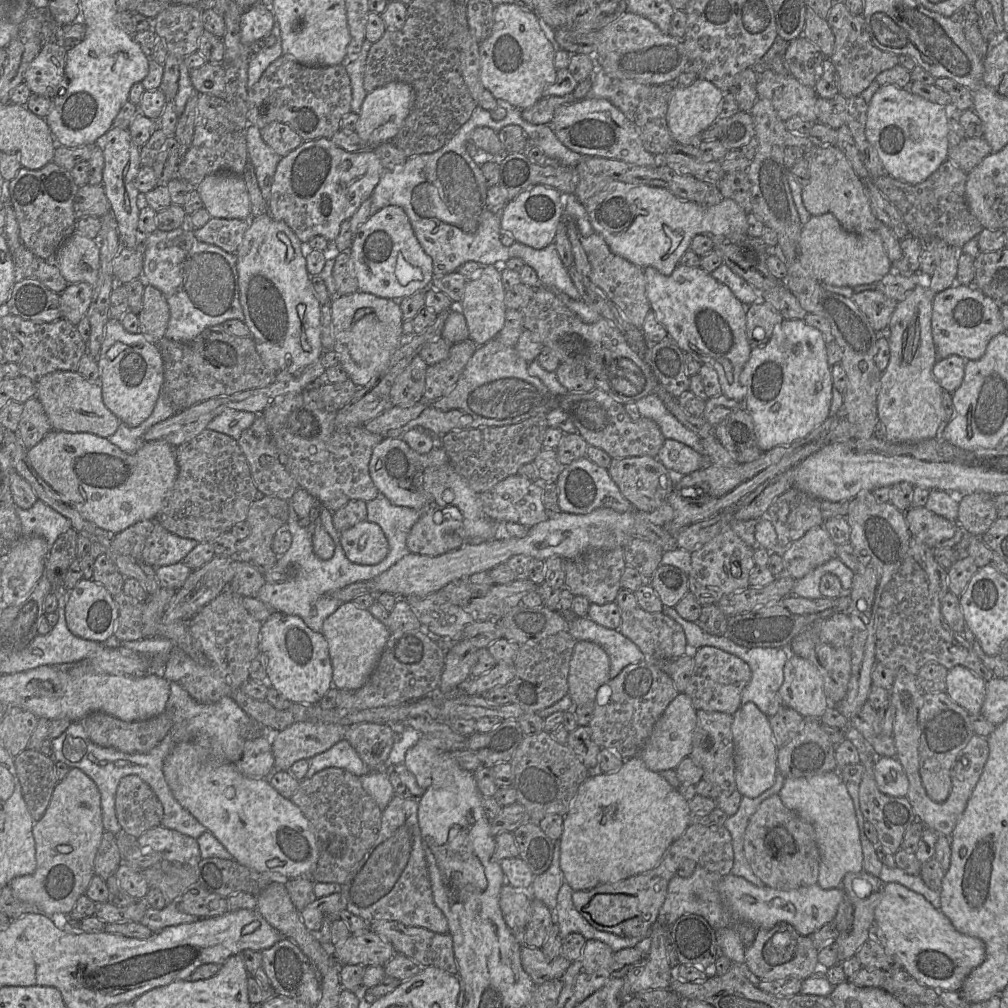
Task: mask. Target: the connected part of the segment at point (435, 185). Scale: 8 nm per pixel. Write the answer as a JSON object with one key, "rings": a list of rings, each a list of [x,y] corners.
{"rings":[[[477,105],[470,119],[440,149],[410,156],[400,168],[384,171],[370,197],[370,212],[372,215],[389,205],[399,206],[405,211],[416,238],[432,259],[434,277],[455,272],[468,261],[487,266],[517,257],[536,271],[541,286],[561,291],[574,300],[581,300],[554,242],[542,249],[516,241],[510,246],[502,244],[499,214],[488,209],[486,180],[480,166],[467,151],[470,135],[475,128],[488,127],[498,133],[507,125],[518,125],[526,132],[530,145],[538,147],[550,159],[550,163],[575,167],[587,157],[563,145],[549,124],[531,124],[524,120],[521,110],[513,106],[512,109],[506,110],[507,114],[503,120],[495,121],[491,118],[490,111]]]}

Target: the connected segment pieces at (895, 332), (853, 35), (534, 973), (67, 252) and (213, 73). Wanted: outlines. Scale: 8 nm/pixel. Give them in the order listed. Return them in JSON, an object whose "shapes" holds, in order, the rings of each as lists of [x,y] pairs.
{"shapes":[[[[925,281],[920,282],[902,300],[897,302],[896,308],[888,322],[886,336],[889,342],[889,361],[881,374],[877,396],[878,419],[884,426],[884,439],[893,443],[919,442],[940,436],[946,423],[941,395],[942,387],[932,375],[932,368],[937,361],[936,350],[932,338],[931,314],[934,293]]],[[[842,1],[833,2],[826,20],[835,38],[829,59],[839,75],[839,91],[847,99],[860,95],[879,73],[899,64],[899,55],[882,51],[872,43],[863,15],[852,15]]],[[[521,947],[521,962],[525,972],[535,985],[561,980],[571,962],[562,956],[547,958],[541,948]]],[[[74,231],[60,245],[53,262],[68,285],[84,282],[94,287],[100,263],[99,244]]],[[[206,62],[199,68],[191,69],[190,79],[196,92],[225,100],[225,70],[221,63]]]]}

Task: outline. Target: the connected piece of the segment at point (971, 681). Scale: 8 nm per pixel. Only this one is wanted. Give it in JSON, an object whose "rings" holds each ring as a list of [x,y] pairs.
{"rings":[[[963,666],[948,670],[945,693],[968,714],[981,714],[986,694],[986,681]]]}

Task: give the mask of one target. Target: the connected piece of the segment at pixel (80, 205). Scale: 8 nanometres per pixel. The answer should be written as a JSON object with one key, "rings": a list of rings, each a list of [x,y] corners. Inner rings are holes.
{"rings":[[[102,184],[79,187],[74,199],[74,213],[76,220],[84,216],[105,215],[111,208],[111,205],[105,195]]]}

